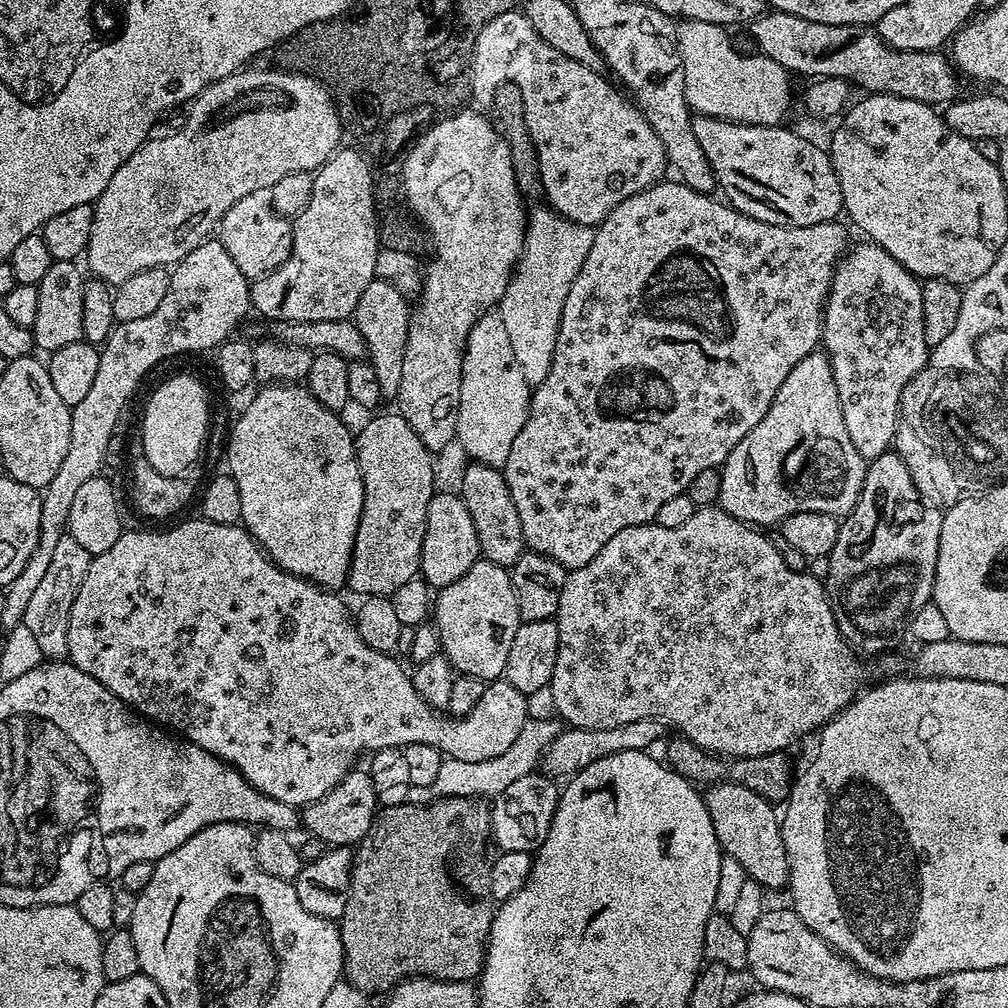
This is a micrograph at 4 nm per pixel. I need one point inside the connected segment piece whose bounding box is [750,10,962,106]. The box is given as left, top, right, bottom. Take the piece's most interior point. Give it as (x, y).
(856, 53)

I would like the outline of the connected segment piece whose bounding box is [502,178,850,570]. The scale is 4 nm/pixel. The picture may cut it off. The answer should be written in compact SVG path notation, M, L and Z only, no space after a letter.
M661 179L660 183L651 184L646 190L626 198L626 202L614 206L614 210L610 210L608 217L593 231L590 254L586 254L586 262L582 262L582 270L578 274L578 278L574 278L574 282L570 286L570 294L566 294L566 306L562 310L562 322L558 326L558 338L554 342L554 362L550 362L550 374L546 374L546 378L541 384L535 385L532 401L528 407L528 417L518 438L514 438L514 446L510 446L510 458L506 458L502 469L506 478L506 486L510 486L510 498L514 498L514 506L518 506L518 518L522 518L522 534L525 545L533 552L546 554L546 558L554 558L554 562L558 562L565 570L586 566L586 562L590 562L590 558L594 558L594 554L598 554L598 550L602 550L602 546L606 546L606 542L610 542L610 538L614 538L614 534L618 534L630 526L653 523L658 510L662 510L665 502L670 502L670 498L685 495L689 491L688 487L703 472L708 472L711 468L719 469L734 450L734 446L738 446L738 442L742 442L742 438L746 438L746 434L750 434L750 430L754 430L754 426L758 426L758 422L762 422L766 410L770 410L770 406L775 402L778 390L782 390L782 382L786 382L790 370L794 370L794 366L798 366L798 362L802 362L802 358L817 351L824 331L824 302L828 299L828 291L832 289L832 276L836 273L836 265L840 263L844 253L850 247L848 232L840 225L840 222L822 222L818 226L794 226L793 228L774 226L770 222L758 222L758 218L750 218L723 199L694 190L679 179L668 179Z

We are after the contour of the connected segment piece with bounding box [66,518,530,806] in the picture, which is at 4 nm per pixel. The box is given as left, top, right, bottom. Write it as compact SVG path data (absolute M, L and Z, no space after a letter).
M203 518L195 519L188 520L177 528L168 528L165 532L121 531L118 542L114 542L110 550L91 557L89 570L70 606L67 659L78 666L78 670L98 678L98 682L102 682L106 690L113 692L133 712L139 712L157 725L167 726L191 744L202 746L202 750L214 754L227 764L233 764L246 778L246 782L250 782L250 786L262 790L262 794L278 802L293 806L313 804L334 786L338 786L340 779L353 771L355 764L352 763L363 752L373 754L383 748L403 749L411 744L429 744L439 748L445 757L454 760L486 762L486 758L498 758L498 754L506 754L506 750L514 746L514 738L518 738L525 722L530 719L530 700L517 688L510 686L507 680L501 678L491 681L478 704L464 717L455 719L441 714L421 701L412 685L411 675L406 668L404 672L395 655L379 652L362 642L353 609L344 605L340 594L327 588L319 588L317 584L311 584L301 576L282 570L240 524L215 524Z

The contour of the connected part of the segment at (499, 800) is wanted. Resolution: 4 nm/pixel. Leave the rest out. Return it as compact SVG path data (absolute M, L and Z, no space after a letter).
M534 771L526 774L526 778L518 778L518 782L506 786L506 790L491 801L492 838L500 852L535 853L542 842L546 842L554 810L560 801L561 789L558 784L556 788L555 783L557 781L551 775Z

